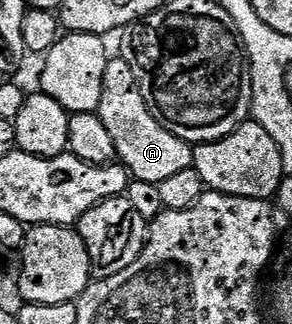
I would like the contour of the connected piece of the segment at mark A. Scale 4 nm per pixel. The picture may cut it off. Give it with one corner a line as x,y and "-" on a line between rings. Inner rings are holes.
121,55
111,56
108,67
104,67
104,89
97,114
112,143
116,143
117,160
133,180
135,177
150,187
157,187
164,183
164,179
177,175
179,171
194,168
194,146
172,135
172,131
168,131
154,118
148,103
144,103
144,95
140,95
132,67
128,67

